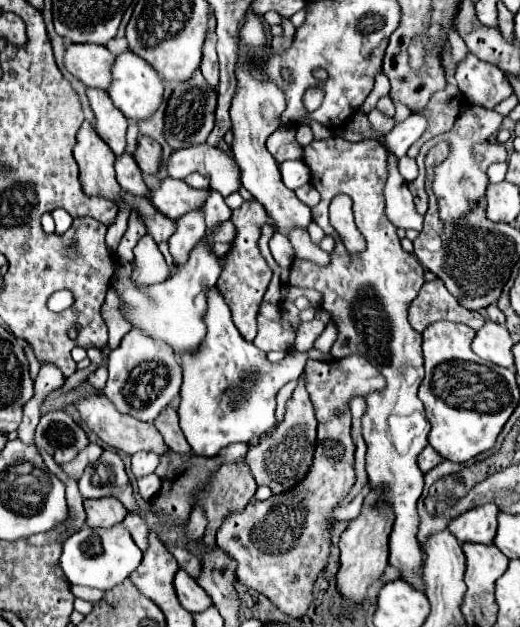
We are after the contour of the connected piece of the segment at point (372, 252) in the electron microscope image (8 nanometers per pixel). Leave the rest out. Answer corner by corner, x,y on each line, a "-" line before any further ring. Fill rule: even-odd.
340,137
312,141
310,145
304,147
302,161
310,167
312,185
322,195
320,203
312,209
312,219
318,227
322,227
322,231
326,235
334,237
335,247
332,255
330,255
332,261
328,267
318,267
310,261
294,263
294,269
290,273
290,285
310,287
310,289
316,289
322,293
322,307
332,315
332,321
338,327
338,339
330,351
334,357
358,353
358,355
366,357
370,363
374,363
374,367
378,367
378,371
386,379
386,387
382,391
374,391
374,393
364,397
366,413
362,417
362,435
364,435
364,441
368,445
368,453
366,453
368,483
372,489
382,491
378,503
390,507
390,511
394,513
394,527
390,533
390,559
388,559
390,565
396,567
402,573
402,579
408,581
414,589
424,591
424,585
422,585
424,555
422,555
422,547
418,541
420,517
418,517
417,509
418,499
420,499
422,487
424,487
424,479
422,479
422,471
416,465
416,457
428,445
426,437
430,433
430,423
424,415
424,405
416,395
420,381
424,379
422,335
416,333
406,319
408,305
416,299
420,287
424,285
424,269
414,255
406,253
400,247
396,227
386,219
384,185
386,185
386,175
388,175
388,151
386,151
386,147
382,147
382,143
378,143
376,139
350,143
350,141
340,139
-
340,193
346,193
352,197
354,211
356,211
356,225
358,225
360,233
364,233
364,239
366,239
366,249
358,255
352,255
350,251
346,251
344,243
328,219
328,205
330,205
332,197
336,197

